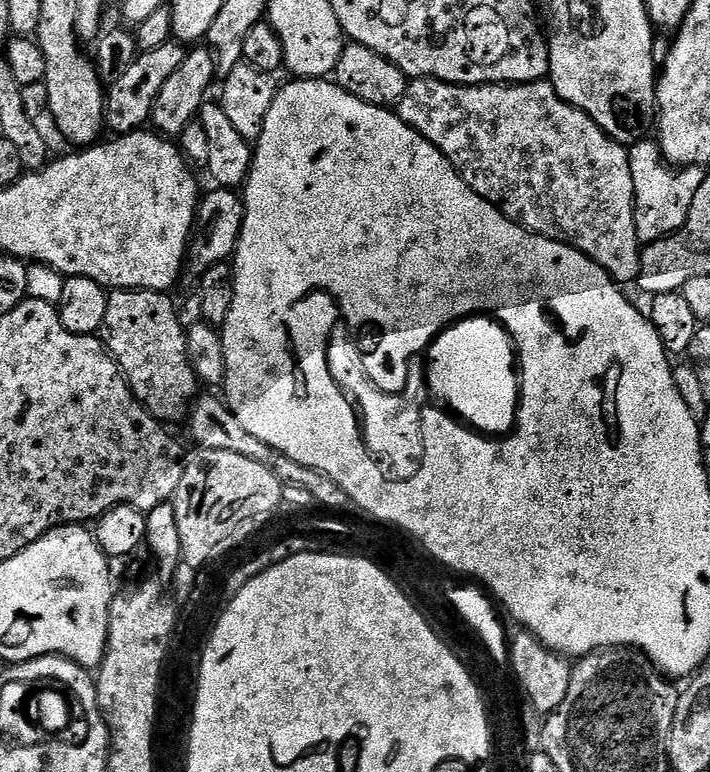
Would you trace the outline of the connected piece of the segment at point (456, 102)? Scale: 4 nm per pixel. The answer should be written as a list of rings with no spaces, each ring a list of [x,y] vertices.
[[[413,79],[408,85],[408,93],[401,98],[398,105],[398,115],[416,132],[422,133],[442,154],[455,164],[460,170],[466,183],[472,187],[482,198],[486,198],[496,205],[510,220],[516,221],[529,232],[545,236],[551,240],[559,240],[561,244],[569,244],[572,248],[588,256],[595,264],[600,264],[606,271],[612,273],[617,281],[639,281],[642,241],[637,224],[637,202],[635,175],[632,173],[632,160],[629,149],[615,137],[610,136],[600,128],[580,108],[568,103],[555,87],[548,82],[531,84],[481,84],[479,86],[465,86],[462,84],[448,84],[445,81],[433,79]]]

